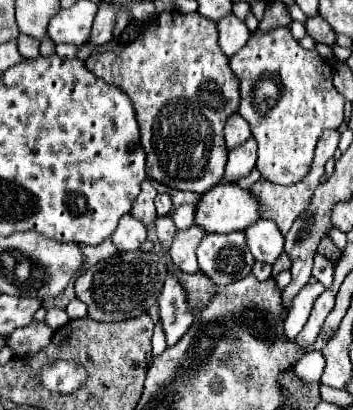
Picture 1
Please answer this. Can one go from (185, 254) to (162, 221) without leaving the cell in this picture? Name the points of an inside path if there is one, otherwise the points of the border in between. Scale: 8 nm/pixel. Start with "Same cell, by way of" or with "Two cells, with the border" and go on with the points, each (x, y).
Two cells, with the border (168, 249), (172, 244), (172, 239), (178, 232)

